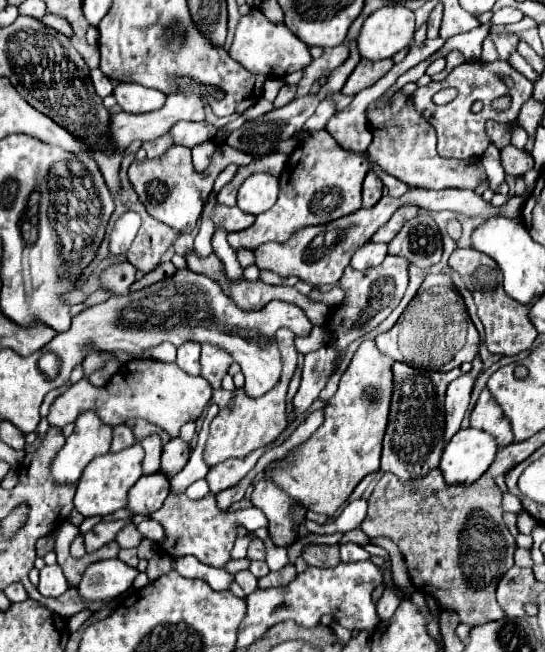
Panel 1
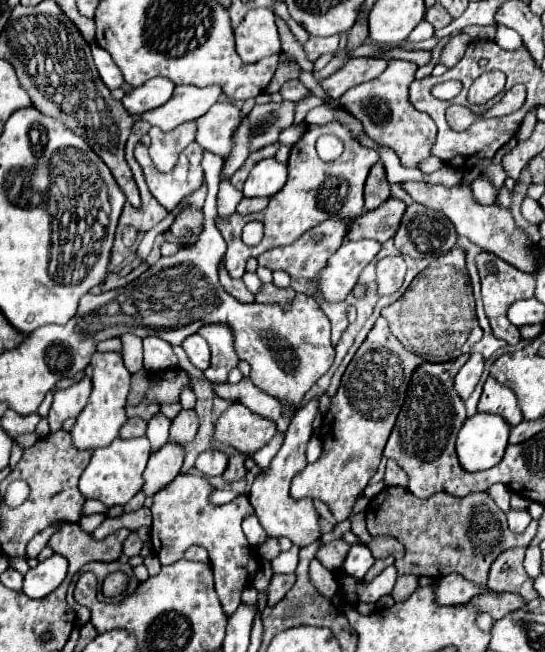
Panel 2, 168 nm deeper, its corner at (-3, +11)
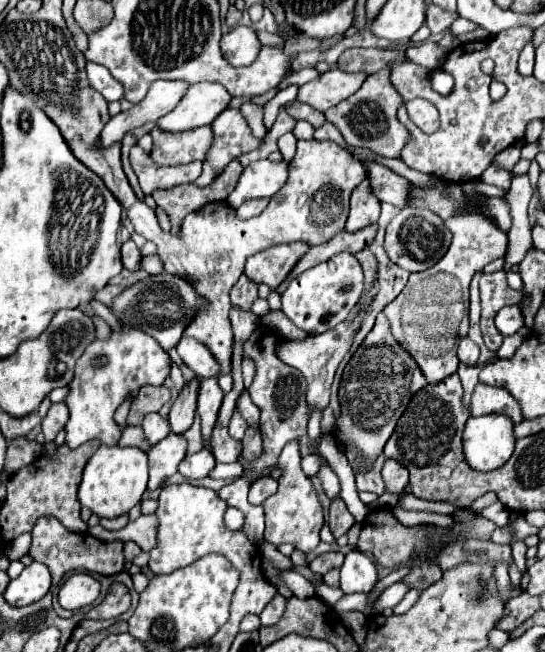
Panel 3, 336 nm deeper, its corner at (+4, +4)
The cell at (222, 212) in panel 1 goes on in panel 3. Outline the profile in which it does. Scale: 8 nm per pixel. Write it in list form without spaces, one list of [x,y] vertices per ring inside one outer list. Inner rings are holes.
[[[251,199],[251,201],[245,201],[235,213],[239,219],[251,219],[255,215],[259,215],[265,207],[267,207],[269,199]]]

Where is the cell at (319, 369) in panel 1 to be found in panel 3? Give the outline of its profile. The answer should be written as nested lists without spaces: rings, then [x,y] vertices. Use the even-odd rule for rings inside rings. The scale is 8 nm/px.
[[[261,477],[257,479],[251,489],[249,489],[249,503],[253,505],[261,505],[269,495],[273,495],[277,491],[277,481],[273,477]]]

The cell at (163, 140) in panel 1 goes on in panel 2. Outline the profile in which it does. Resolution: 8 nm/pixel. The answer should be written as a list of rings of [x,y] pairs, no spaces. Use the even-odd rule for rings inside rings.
[[[196,122],[182,124],[170,132],[162,132],[160,128],[150,128],[150,158],[160,172],[170,172],[180,156],[180,152],[196,140]]]

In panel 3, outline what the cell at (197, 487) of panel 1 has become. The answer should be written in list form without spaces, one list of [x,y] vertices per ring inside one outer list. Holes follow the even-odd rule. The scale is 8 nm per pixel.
[[[227,507],[227,511],[225,511],[225,525],[229,529],[241,529],[243,513],[239,509],[235,509],[235,507]]]

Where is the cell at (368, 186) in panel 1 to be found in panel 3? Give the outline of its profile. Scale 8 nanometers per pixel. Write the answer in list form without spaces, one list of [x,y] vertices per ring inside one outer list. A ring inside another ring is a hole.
[[[369,179],[361,181],[353,195],[351,195],[351,213],[347,219],[347,231],[359,231],[371,223],[375,223],[381,215],[381,203],[379,199],[373,195],[373,191],[369,191]]]

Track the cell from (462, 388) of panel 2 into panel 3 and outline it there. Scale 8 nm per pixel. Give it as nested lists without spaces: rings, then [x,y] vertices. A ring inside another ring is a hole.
[[[463,337],[463,339],[459,341],[457,355],[459,355],[459,359],[461,359],[465,365],[473,367],[473,365],[477,365],[477,359],[479,359],[479,347],[477,347],[473,341],[469,341],[469,337]]]

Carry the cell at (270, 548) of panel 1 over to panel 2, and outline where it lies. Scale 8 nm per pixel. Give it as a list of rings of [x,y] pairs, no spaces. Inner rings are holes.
[[[292,546],[288,552],[276,556],[270,564],[272,564],[272,574],[294,574],[298,566],[298,548]]]

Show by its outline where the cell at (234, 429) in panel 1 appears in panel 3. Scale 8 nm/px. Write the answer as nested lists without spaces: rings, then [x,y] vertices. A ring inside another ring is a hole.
[[[233,413],[231,417],[231,423],[229,423],[229,435],[235,439],[235,441],[241,441],[245,437],[245,431],[249,429],[247,421],[239,415],[239,413]]]

